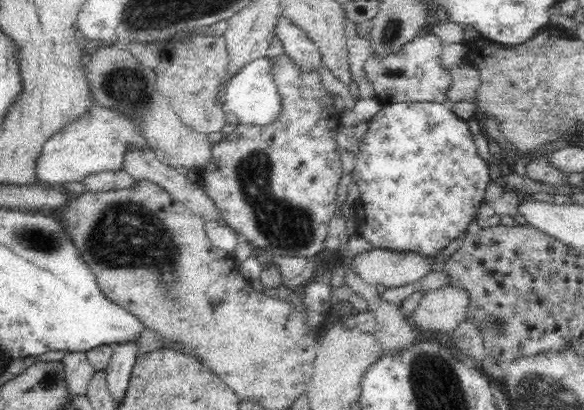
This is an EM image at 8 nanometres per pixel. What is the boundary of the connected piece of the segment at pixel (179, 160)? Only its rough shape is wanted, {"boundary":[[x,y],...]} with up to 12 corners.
{"boundary":[[126,47],[85,63],[95,105],[135,123],[162,164],[201,170],[207,135],[181,122]]}

